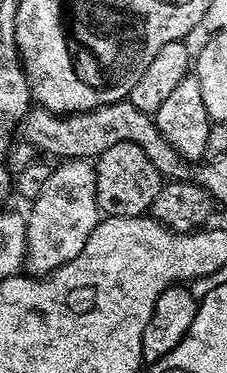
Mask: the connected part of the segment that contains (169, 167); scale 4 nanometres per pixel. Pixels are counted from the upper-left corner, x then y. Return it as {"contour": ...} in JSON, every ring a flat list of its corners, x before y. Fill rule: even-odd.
{"contour":[[127,101,111,103,93,111,73,111,71,115,57,115,54,111,47,111,45,107,36,105,22,120,22,135,37,152,45,151,48,155,60,155,56,157,61,160,92,161,97,155,106,153,110,145,133,143,138,145,138,149,142,149,142,153,146,153,146,157,150,157,150,161,154,161,154,169,158,169,158,173,165,180,191,180,194,175,193,164,182,158,170,145,170,141,162,137,155,118,142,113,142,109]]}

